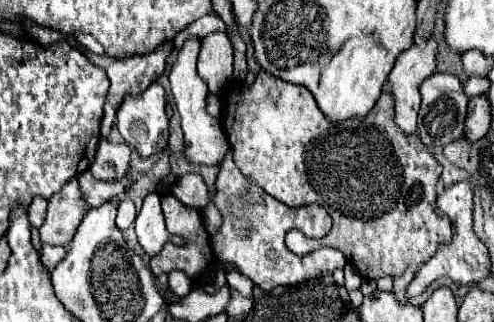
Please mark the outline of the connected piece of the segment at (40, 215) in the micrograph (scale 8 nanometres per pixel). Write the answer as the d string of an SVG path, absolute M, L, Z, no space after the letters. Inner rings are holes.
M35 197L31 207L27 209L27 215L31 215L35 227L41 227L43 225L43 219L45 219L45 213L47 213L47 199L43 201L41 197Z

